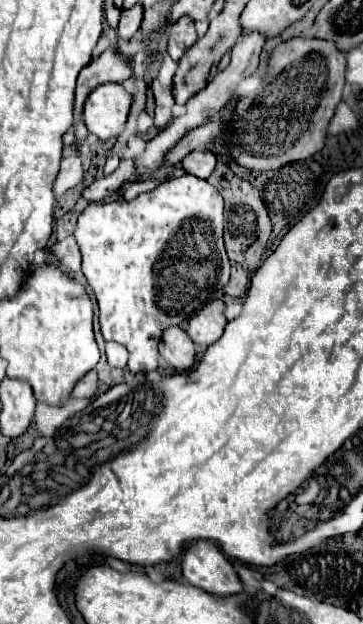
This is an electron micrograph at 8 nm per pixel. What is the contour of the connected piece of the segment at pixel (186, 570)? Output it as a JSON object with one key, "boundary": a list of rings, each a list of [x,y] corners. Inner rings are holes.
{"boundary":[[[196,540],[184,550],[182,574],[188,584],[216,598],[226,598],[244,590],[234,566],[210,540]]]}

